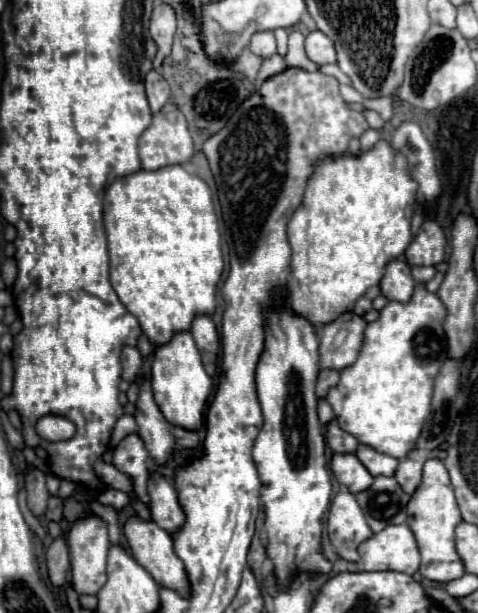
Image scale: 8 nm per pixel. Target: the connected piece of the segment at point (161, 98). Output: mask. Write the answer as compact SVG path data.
M150 70L150 74L146 74L146 94L150 108L156 114L170 100L170 86L158 72Z

